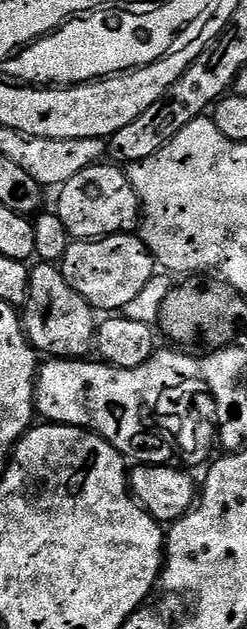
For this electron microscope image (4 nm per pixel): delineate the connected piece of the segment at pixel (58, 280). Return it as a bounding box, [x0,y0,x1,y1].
[20,262,99,358]

